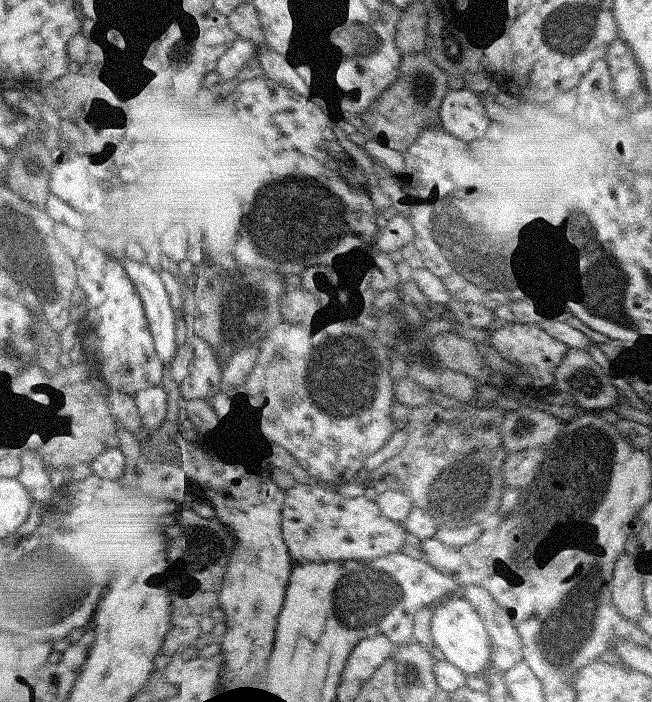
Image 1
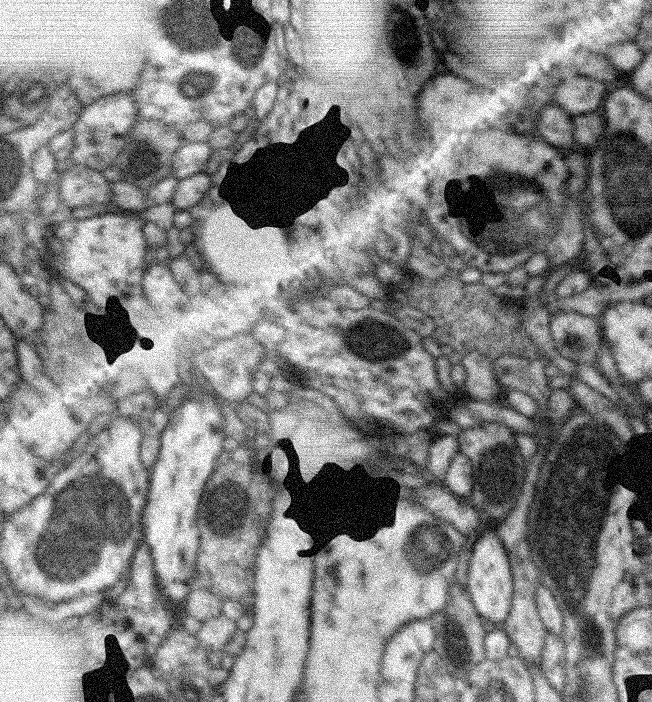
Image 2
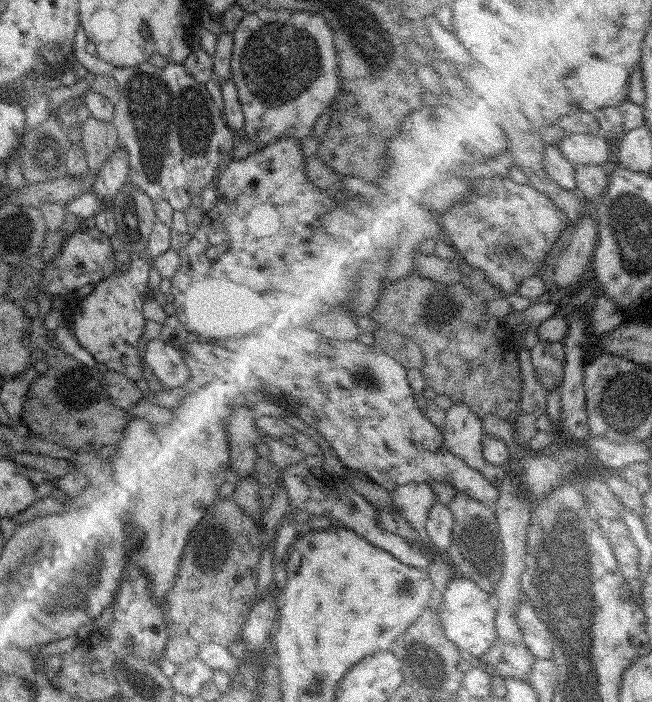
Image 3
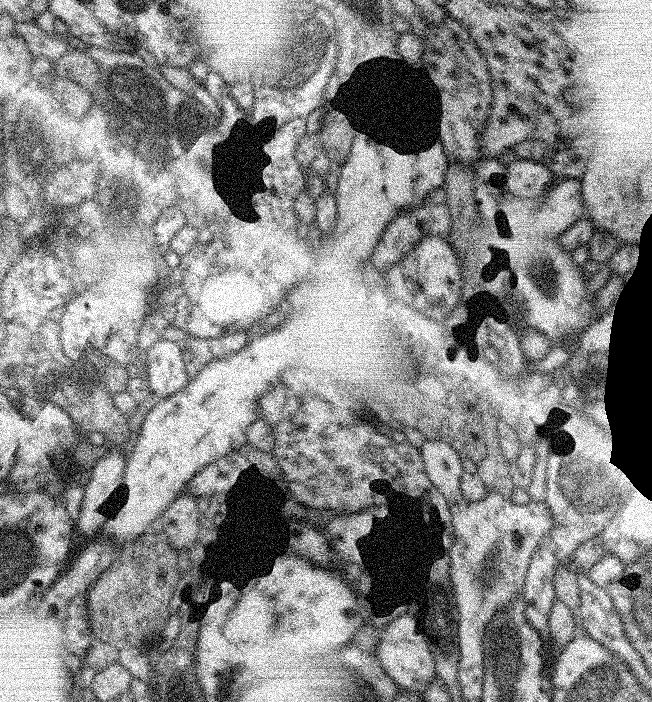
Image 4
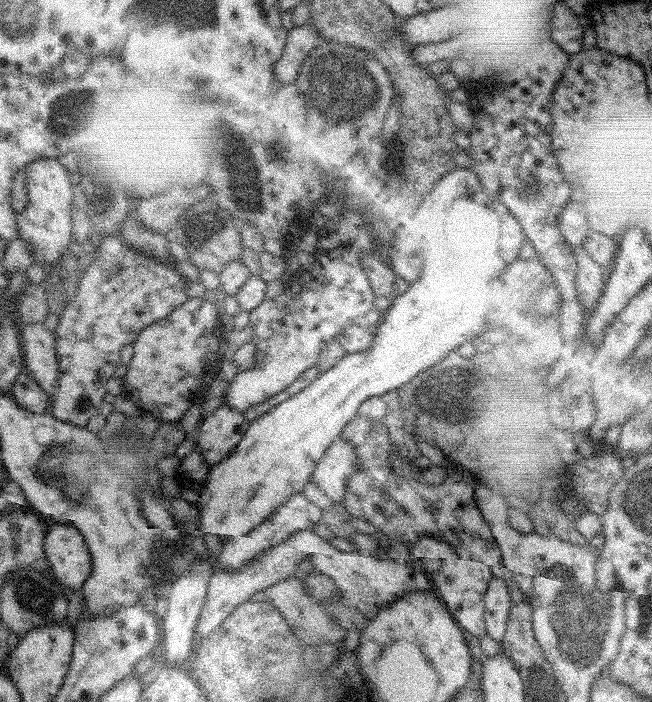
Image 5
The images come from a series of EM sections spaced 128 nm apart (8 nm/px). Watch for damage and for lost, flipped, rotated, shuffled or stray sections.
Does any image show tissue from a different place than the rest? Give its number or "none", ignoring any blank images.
none

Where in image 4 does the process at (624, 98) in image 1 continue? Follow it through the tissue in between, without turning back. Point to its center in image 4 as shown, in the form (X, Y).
(559, 210)

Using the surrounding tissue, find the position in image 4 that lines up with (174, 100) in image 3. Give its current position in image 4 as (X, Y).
(163, 104)

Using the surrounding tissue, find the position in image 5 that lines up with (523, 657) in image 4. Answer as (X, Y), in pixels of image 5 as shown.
(628, 688)

